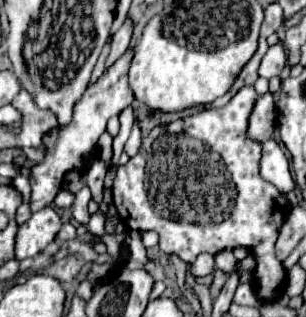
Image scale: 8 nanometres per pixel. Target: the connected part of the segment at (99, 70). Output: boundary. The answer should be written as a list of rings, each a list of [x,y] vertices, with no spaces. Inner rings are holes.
[[[106,43],[103,47],[103,50],[98,58],[97,64],[92,72],[90,84],[95,83],[103,74],[104,72],[104,65],[107,60],[107,56],[109,55],[111,48],[111,43]]]

